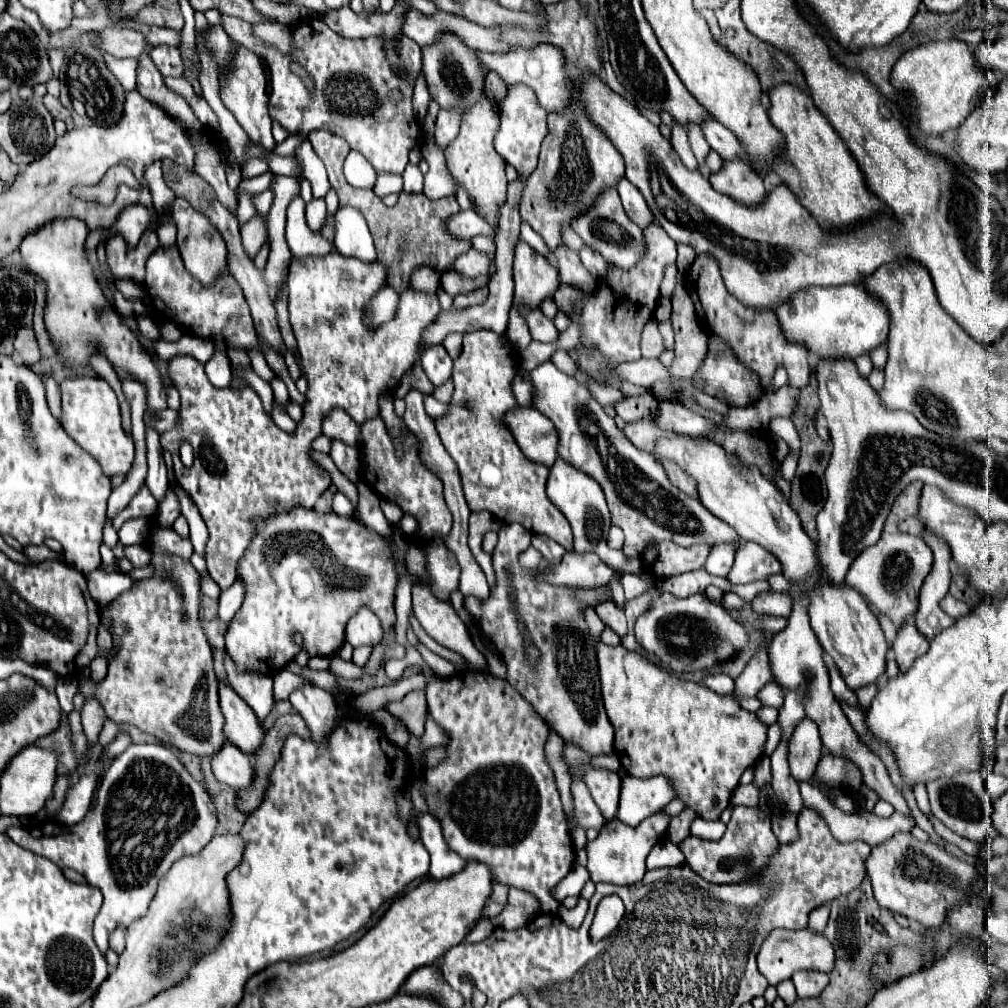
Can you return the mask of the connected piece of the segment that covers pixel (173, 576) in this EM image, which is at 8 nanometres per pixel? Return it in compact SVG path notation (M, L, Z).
M154 553L152 563L156 567L154 577L138 581L130 591L122 593L102 609L102 623L112 623L112 635L118 653L114 655L114 661L110 661L108 673L100 683L92 685L92 679L86 679L78 685L78 691L84 695L84 699L94 697L104 707L106 717L116 723L132 723L142 731L178 747L180 751L198 757L214 757L226 743L226 735L224 715L218 701L218 681L212 669L212 649L198 619L198 571L192 563L170 555Z

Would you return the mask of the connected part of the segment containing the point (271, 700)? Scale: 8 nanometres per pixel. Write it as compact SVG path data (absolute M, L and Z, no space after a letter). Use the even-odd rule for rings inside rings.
M226 657L224 663L226 663L226 673L228 673L230 685L254 709L258 719L264 719L276 703L272 677L262 675L262 673L240 673L234 667L234 663L230 661L230 657Z

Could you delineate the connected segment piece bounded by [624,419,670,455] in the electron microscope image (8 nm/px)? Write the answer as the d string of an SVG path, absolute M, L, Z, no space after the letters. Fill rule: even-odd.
M642 419L642 421L636 421L636 423L628 423L624 433L628 435L628 439L642 451L648 451L654 455L654 441L660 437L660 435L670 435L666 431L660 431L654 423Z

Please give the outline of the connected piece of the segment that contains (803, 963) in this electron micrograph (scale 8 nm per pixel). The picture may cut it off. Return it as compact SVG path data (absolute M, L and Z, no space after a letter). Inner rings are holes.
M776 929L766 937L766 941L758 953L758 969L768 979L770 985L778 985L780 981L790 979L792 973L802 971L802 969L830 973L834 969L834 959L836 959L834 947L830 941L826 941L826 937L822 933L814 933L808 929L802 929L802 931Z

